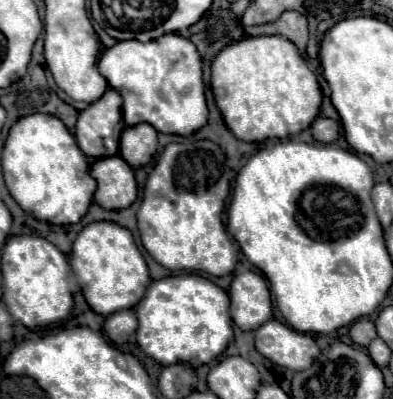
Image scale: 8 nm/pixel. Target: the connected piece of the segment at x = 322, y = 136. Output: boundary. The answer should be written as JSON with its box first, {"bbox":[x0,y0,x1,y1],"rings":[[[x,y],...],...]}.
{"bbox":[311,117,339,143],"rings":[[[317,117],[311,125],[311,133],[319,143],[333,143],[339,137],[339,123],[327,117]]]}

